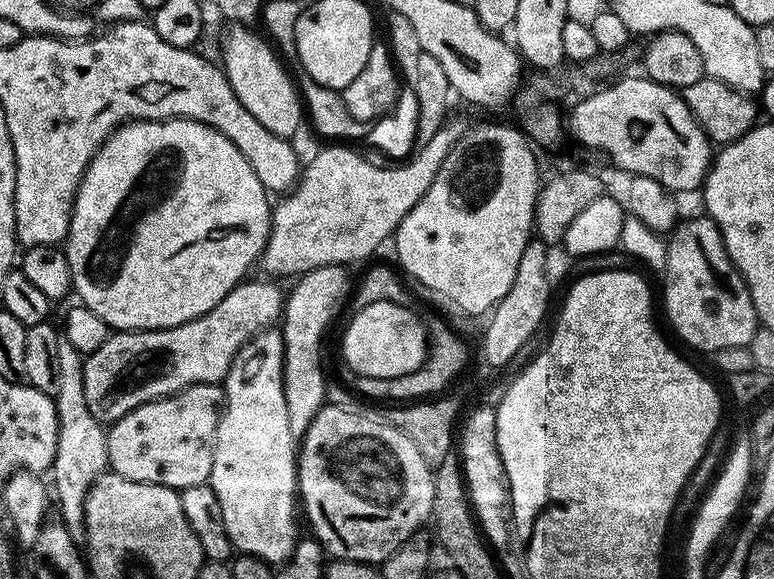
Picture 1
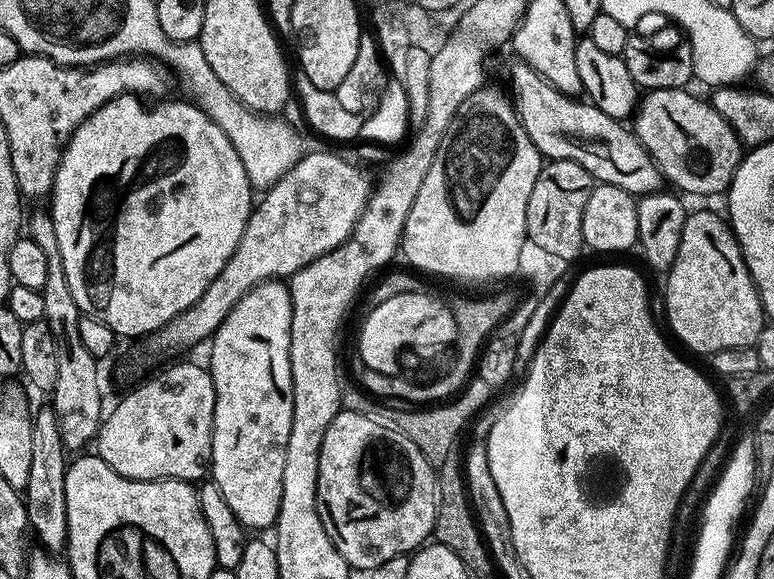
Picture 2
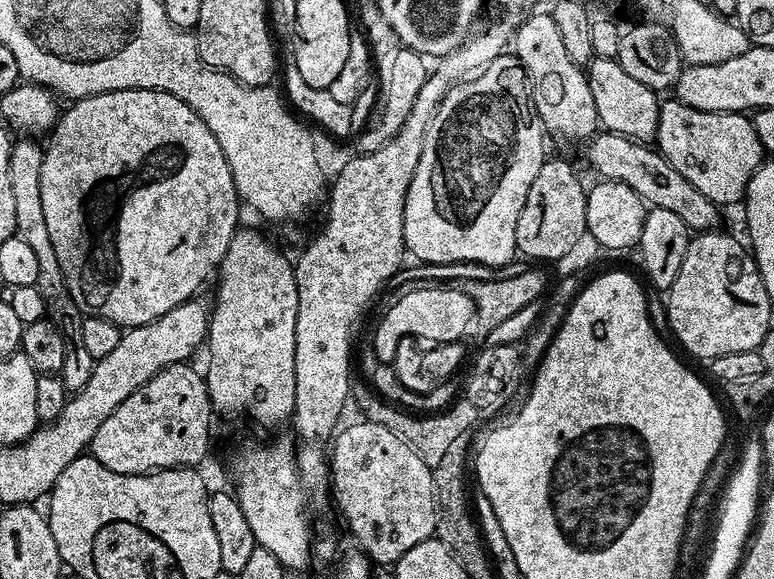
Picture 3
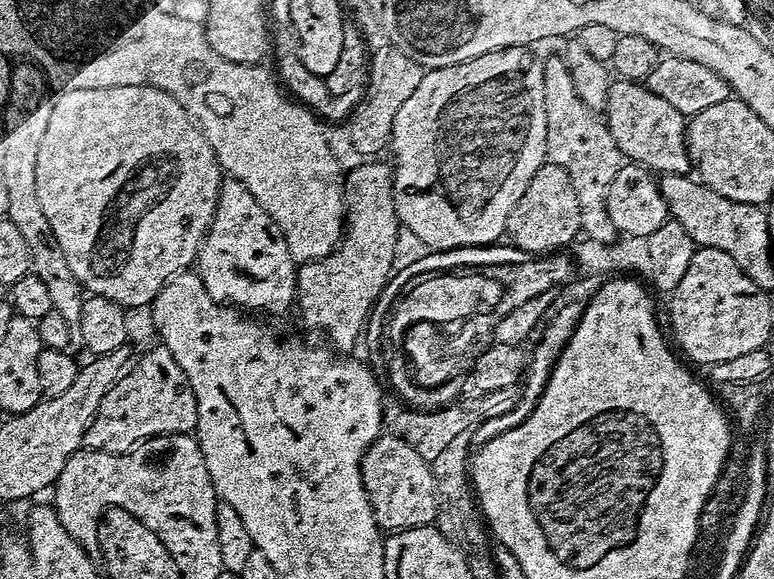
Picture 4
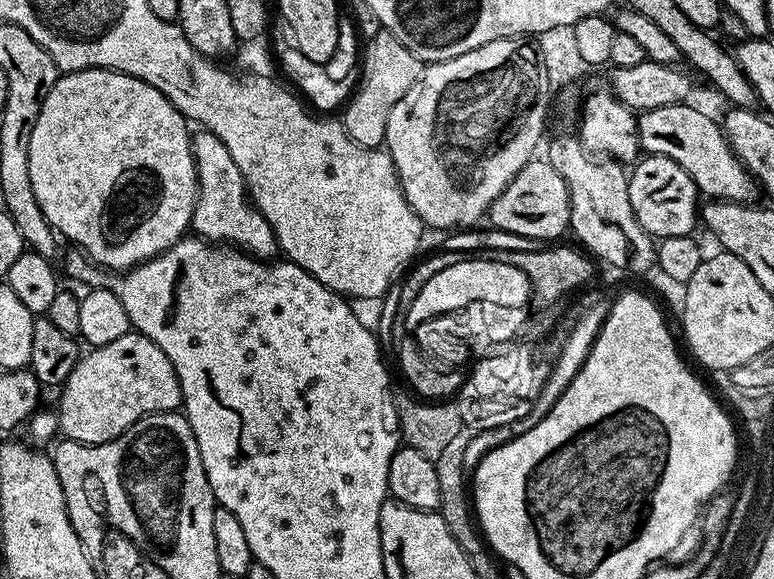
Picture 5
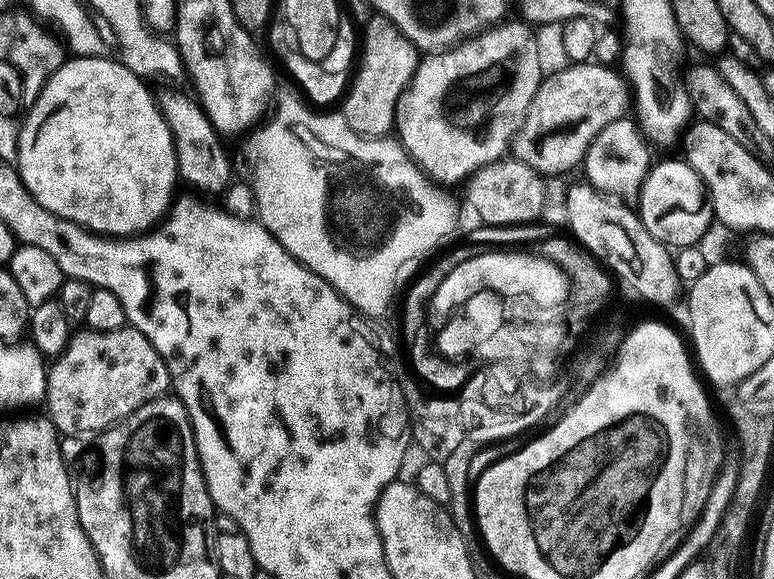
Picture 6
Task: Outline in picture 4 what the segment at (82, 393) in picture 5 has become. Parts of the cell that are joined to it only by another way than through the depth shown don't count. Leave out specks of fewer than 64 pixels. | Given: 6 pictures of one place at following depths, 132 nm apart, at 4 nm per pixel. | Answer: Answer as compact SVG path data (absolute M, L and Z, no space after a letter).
M163 346L152 348L136 364L133 372L117 379L105 392L88 426L86 444L92 450L123 454L150 436L169 432L191 433L196 427L196 399L178 362Z

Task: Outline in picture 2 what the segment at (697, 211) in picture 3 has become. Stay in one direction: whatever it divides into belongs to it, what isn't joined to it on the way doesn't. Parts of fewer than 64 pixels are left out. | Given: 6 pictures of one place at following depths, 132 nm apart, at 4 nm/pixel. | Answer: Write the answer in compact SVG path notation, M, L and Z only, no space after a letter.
M516 62L512 68L510 99L530 142L534 142L541 157L548 160L578 162L582 170L591 174L593 181L618 186L635 196L661 191L664 184L663 176L635 133L630 131L627 123L610 118L610 114L602 114L602 110L598 110L590 102L562 94L557 88L550 86L550 82L542 79L531 66L523 62Z

